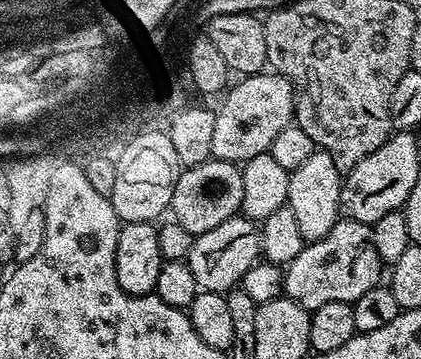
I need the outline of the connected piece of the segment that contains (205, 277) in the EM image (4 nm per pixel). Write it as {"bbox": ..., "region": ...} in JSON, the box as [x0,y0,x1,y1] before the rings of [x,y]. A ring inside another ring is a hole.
{"bbox":[186,215,261,294],"region":[[[237,215],[226,219],[226,223],[218,223],[218,227],[214,227],[214,231],[199,234],[193,240],[186,260],[190,271],[194,271],[194,279],[201,291],[227,294],[229,289],[239,286],[240,280],[246,275],[246,271],[250,271],[250,267],[261,260],[261,257],[259,224],[249,217]]]}

